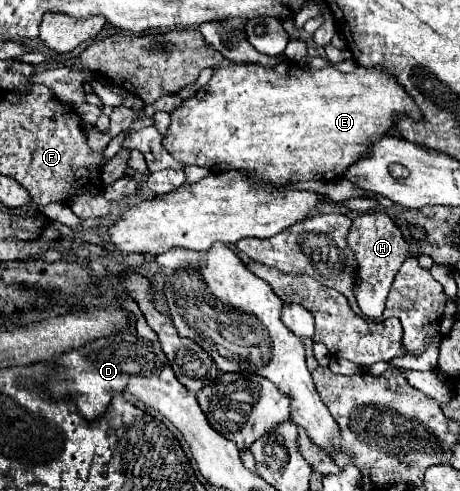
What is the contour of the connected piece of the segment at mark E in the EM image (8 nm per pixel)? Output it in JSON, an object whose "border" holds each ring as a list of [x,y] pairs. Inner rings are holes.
{"border":[[[282,60],[276,66],[262,66],[262,64],[228,64],[228,66],[220,66],[214,70],[212,78],[208,80],[208,88],[206,90],[198,90],[192,98],[184,100],[180,104],[180,108],[176,108],[170,118],[170,128],[162,140],[164,148],[182,164],[194,164],[194,166],[202,166],[210,172],[222,172],[222,170],[250,170],[254,174],[254,180],[260,184],[272,184],[272,186],[286,186],[286,184],[296,184],[296,182],[306,182],[306,180],[340,180],[346,172],[346,166],[352,166],[354,162],[366,158],[370,154],[370,146],[380,138],[390,134],[390,130],[396,126],[398,118],[402,116],[410,116],[414,122],[422,120],[422,112],[418,110],[418,106],[414,104],[414,100],[410,98],[410,94],[406,94],[404,86],[398,86],[396,78],[392,78],[390,74],[384,72],[382,66],[374,66],[374,68],[366,68],[366,66],[356,66],[356,70],[352,72],[340,72],[334,66],[324,66],[324,68],[310,68],[302,62],[292,62],[292,60]]]}

